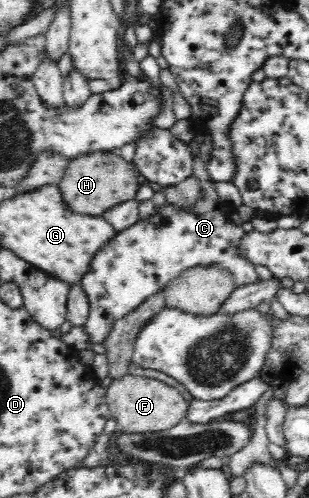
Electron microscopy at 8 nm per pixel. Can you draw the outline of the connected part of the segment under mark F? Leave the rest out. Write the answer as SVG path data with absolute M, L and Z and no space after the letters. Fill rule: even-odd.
M127 374L113 378L109 387L106 387L105 402L117 421L117 429L129 433L153 433L171 429L185 420L188 412L187 401L177 388L159 379L139 375Z

